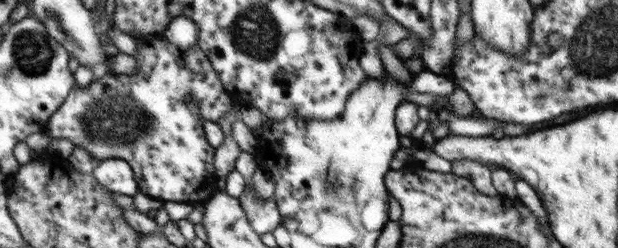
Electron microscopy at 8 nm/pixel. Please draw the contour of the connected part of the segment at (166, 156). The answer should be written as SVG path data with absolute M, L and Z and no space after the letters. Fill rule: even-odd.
M145 36L138 40L137 54L134 56L138 64L138 71L136 73L126 75L115 73L107 73L103 76L93 78L91 83L87 86L75 85L63 104L49 117L47 123L47 134L53 139L67 139L93 157L94 162L107 160L111 158L119 158L126 160L133 170L135 181L137 182L138 192L147 195L150 198L161 200L162 202L173 201L180 203L197 204L199 202L206 202L211 195L215 194L217 189L217 176L215 174L215 166L213 166L213 157L215 157L215 148L209 144L202 129L201 118L211 120L217 123L224 114L233 114L237 119L241 116L242 107L233 104L233 100L229 97L229 93L224 89L221 84L218 74L212 67L205 53L199 47L191 47L182 49L174 44L171 44L167 39L161 36ZM187 95L193 97L200 104L200 114L193 114L186 105Z

